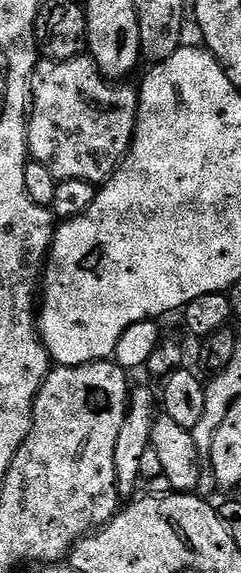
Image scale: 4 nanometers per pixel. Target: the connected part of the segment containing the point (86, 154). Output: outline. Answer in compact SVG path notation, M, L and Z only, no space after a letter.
M84 54L77 58L68 60L45 60L40 59L35 65L31 75L31 95L29 97L29 119L27 121L27 151L30 159L36 164L45 166L49 174L57 181L71 179L81 179L94 186L102 186L107 183L108 178L113 175L127 157L127 152L131 148L131 139L135 136L135 123L137 122L137 110L139 109L139 94L134 87L130 88L130 83L112 82L106 76L99 73L99 67L91 61L90 55Z

